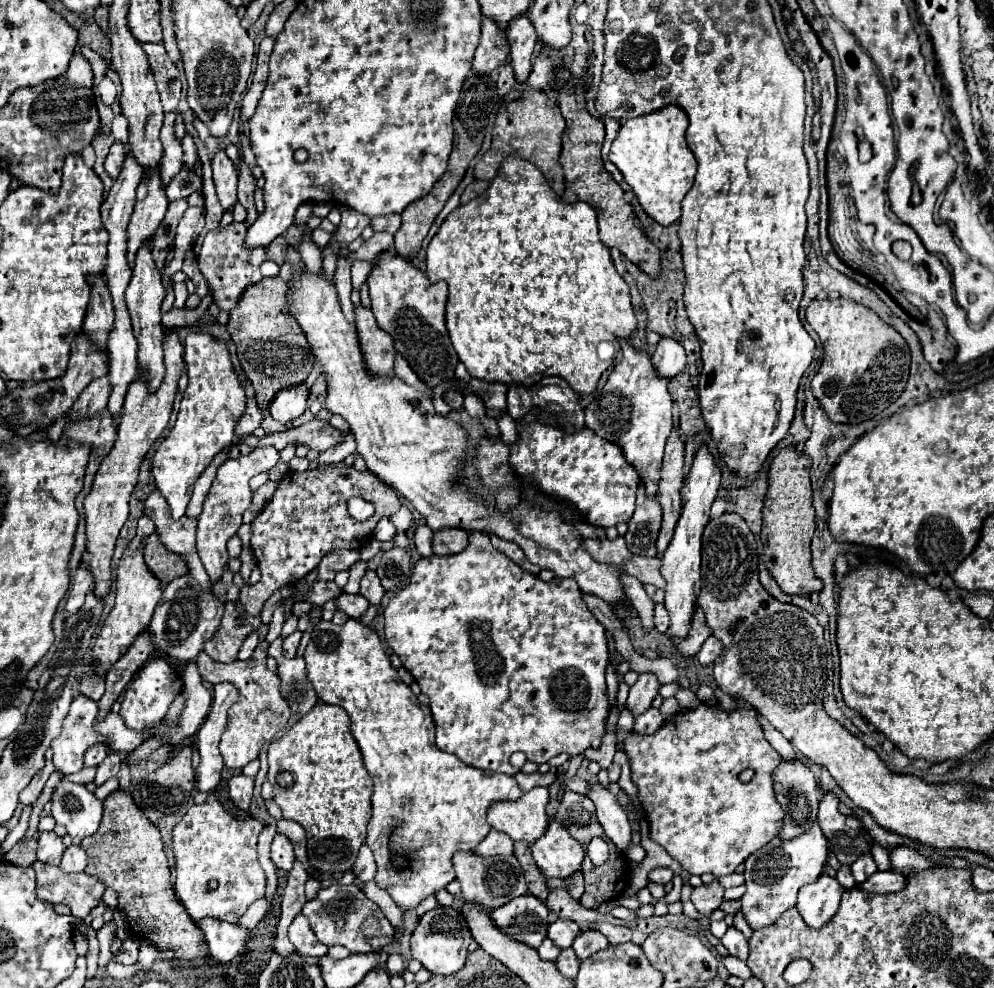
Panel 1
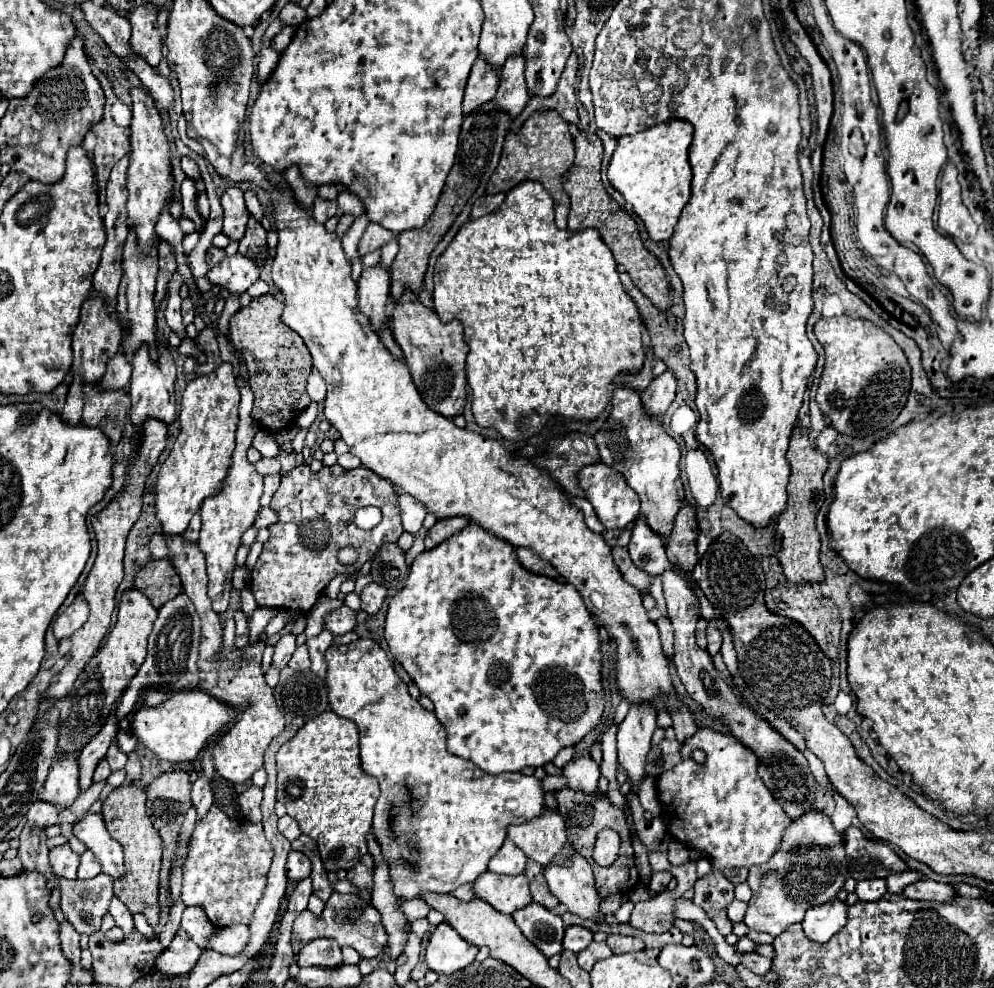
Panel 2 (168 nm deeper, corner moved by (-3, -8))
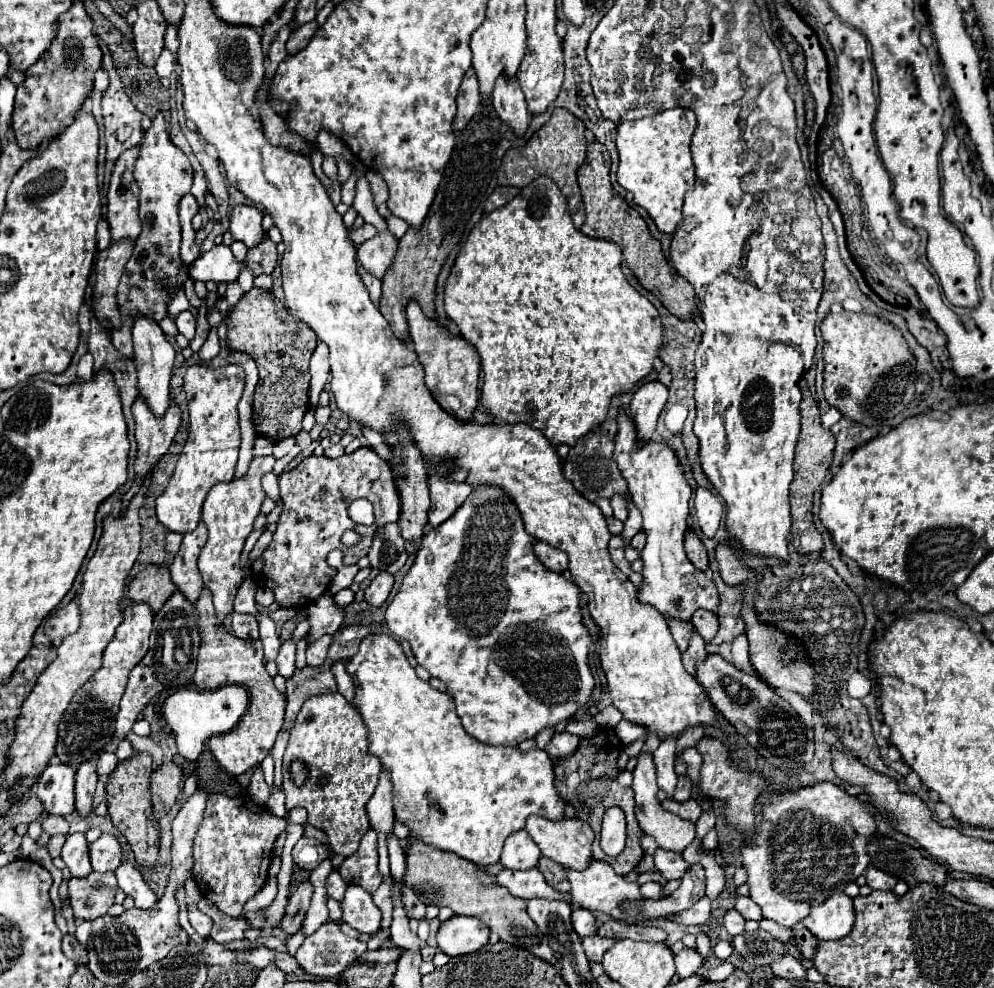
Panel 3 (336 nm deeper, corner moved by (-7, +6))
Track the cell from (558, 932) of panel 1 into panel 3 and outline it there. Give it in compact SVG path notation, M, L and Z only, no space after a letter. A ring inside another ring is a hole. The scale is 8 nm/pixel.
M575 908L573 910L573 928L575 932L585 938L585 936L591 936L597 932L597 924L595 924L595 916L591 910L583 910L583 908Z

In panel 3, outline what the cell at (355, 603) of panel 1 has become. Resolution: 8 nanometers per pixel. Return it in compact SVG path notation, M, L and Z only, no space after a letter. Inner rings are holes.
M323 594L319 596L315 602L311 602L309 606L309 632L307 632L307 644L315 642L317 638L325 636L325 634L335 634L339 630L339 626L343 624L343 608L337 608L333 598Z

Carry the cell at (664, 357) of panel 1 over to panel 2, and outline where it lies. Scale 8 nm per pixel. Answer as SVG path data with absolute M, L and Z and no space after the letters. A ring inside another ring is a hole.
M665 370L657 378L651 380L651 384L641 392L643 404L651 416L661 416L669 408L669 404L675 398L677 380L671 370Z

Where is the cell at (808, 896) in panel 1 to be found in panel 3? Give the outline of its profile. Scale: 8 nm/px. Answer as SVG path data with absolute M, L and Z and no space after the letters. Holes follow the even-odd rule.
M839 892L833 894L827 902L811 906L807 918L803 918L803 926L817 938L817 940L839 940L845 938L855 922L853 900Z

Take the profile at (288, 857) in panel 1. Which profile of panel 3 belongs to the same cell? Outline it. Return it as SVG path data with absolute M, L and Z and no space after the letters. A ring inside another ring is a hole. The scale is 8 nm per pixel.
M301 838L293 848L293 860L305 870L315 870L323 860L329 858L329 850L315 838Z

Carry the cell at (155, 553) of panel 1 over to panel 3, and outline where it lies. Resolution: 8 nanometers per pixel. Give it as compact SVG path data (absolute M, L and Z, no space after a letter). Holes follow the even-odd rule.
M147 566L133 578L129 586L129 600L133 604L139 604L139 602L149 604L151 612L157 614L173 592L175 592L175 586L171 586L169 568L167 566Z

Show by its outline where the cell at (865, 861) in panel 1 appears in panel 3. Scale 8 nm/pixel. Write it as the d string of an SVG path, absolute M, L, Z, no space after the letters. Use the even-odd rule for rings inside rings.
M867 868L865 878L867 878L867 886L873 890L893 890L897 884L895 876L891 876L883 870L877 870L877 868Z

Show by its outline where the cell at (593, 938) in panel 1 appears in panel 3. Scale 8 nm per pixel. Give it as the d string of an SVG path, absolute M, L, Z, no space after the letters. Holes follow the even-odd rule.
M597 934L593 936L587 936L583 938L583 948L585 948L585 954L591 962L601 962L603 960L603 954L615 944L615 940L611 938L601 938Z

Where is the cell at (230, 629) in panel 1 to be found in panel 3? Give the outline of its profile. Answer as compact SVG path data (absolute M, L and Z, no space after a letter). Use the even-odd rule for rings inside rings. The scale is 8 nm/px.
M359 448L337 460L309 456L297 468L279 476L279 490L283 514L279 516L273 542L251 566L257 580L273 590L279 608L299 606L303 600L315 600L327 590L329 580L335 576L335 570L327 566L327 554L341 544L345 530L357 530L361 536L357 546L343 548L343 562L357 564L359 558L367 556L375 530L387 522L397 522L401 508L389 464L369 448ZM355 498L371 500L375 508L375 526L353 524L347 516L347 508Z

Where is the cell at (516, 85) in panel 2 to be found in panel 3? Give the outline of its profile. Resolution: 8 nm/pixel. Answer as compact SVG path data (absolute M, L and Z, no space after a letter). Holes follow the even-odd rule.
M497 78L495 90L493 90L493 108L499 114L501 122L509 126L509 130L523 138L531 120L531 114L527 110L523 92L519 90L517 78Z

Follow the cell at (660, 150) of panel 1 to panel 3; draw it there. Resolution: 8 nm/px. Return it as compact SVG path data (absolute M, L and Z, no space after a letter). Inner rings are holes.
M673 108L651 118L623 122L617 128L619 170L617 182L633 194L633 202L647 210L663 234L673 234L681 222L681 206L685 192L695 182L695 168L691 158L691 136L697 128L695 112L687 108Z

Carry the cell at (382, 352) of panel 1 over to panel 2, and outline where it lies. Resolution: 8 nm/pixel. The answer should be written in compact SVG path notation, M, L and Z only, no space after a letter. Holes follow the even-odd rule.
M379 264L373 268L363 270L359 280L359 292L357 292L357 308L365 316L369 316L373 332L381 334L385 324L385 308L389 300L389 272L381 268Z

